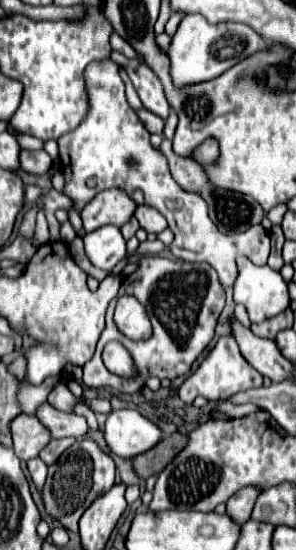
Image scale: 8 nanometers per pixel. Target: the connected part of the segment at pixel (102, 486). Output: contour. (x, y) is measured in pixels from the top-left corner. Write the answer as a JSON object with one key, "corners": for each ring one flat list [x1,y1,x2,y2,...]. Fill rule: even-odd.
{"corners":[[90,438,76,440,64,454,62,458,48,468,48,478,44,486,44,504,46,512,56,518,66,530,78,534,78,520,86,512,86,508,102,496,106,490,114,486,114,460,98,448,98,444]]}

